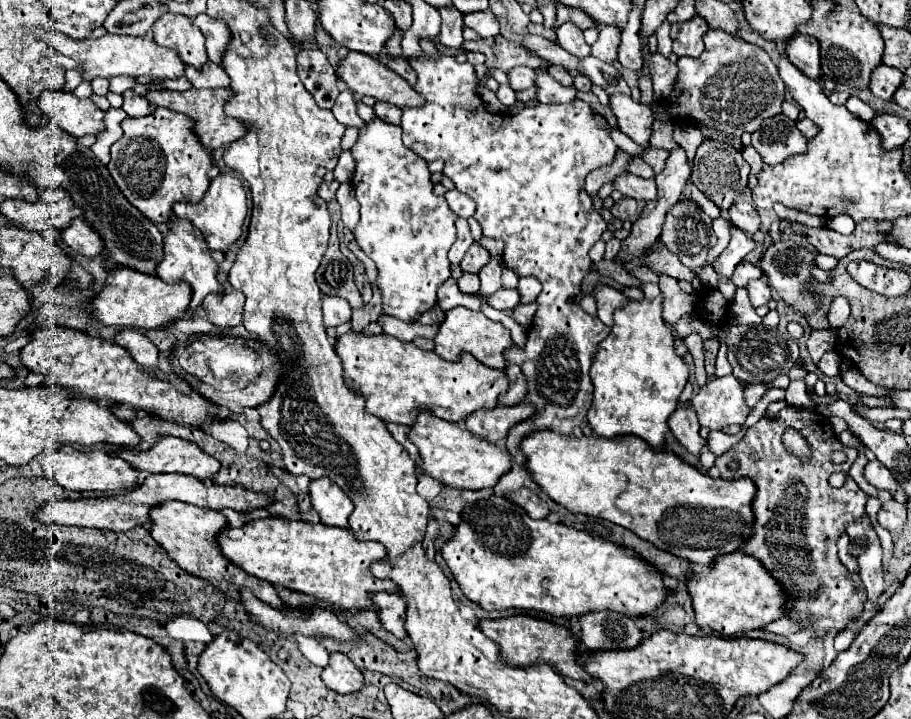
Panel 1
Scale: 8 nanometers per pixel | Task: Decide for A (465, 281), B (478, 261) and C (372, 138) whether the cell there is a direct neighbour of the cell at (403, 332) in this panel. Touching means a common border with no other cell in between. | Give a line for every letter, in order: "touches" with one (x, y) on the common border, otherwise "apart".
A: apart
B: apart
C: touches (399, 319)

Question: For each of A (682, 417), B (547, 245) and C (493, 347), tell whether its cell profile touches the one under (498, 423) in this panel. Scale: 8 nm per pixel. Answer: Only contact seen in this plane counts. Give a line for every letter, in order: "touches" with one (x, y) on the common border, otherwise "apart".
A: apart
B: touches (525, 419)
C: apart

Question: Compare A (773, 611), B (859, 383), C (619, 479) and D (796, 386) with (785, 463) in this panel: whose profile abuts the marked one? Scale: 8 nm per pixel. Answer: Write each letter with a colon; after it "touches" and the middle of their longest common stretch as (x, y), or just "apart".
A: touches (773, 577)
B: apart
C: touches (751, 505)
D: touches (801, 407)

